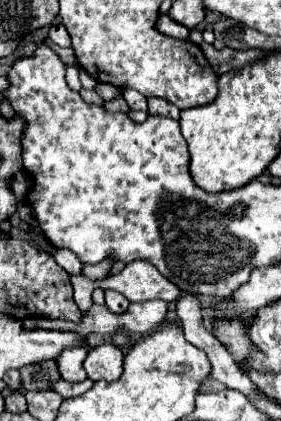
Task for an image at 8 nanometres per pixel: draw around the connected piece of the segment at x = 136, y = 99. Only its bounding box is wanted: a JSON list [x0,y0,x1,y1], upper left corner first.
[124,90,146,110]

